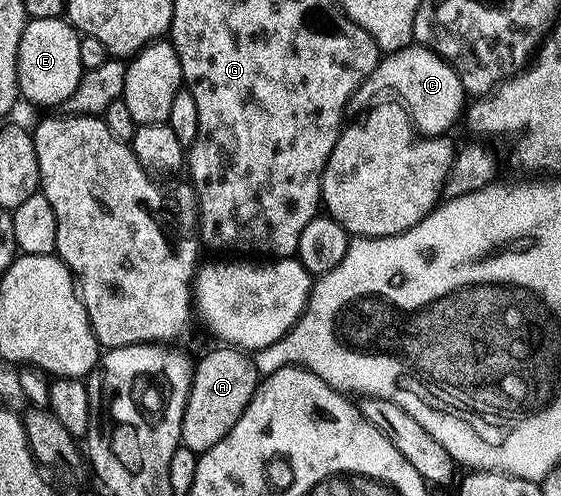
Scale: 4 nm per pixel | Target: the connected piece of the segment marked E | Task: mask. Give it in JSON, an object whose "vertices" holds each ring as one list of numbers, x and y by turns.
{"vertices":[[32,18,23,28,19,45,19,92,35,106,62,107,83,75,80,35,63,18]]}

